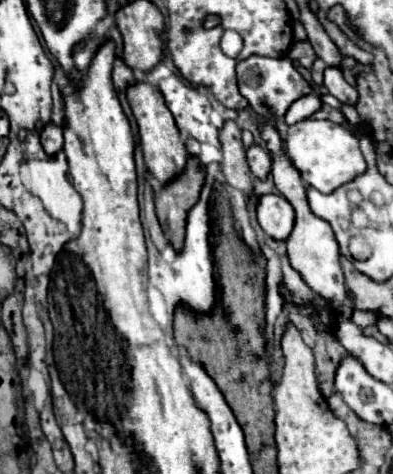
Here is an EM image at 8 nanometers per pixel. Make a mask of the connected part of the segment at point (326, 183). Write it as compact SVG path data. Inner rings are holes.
M319 119L297 121L295 125L289 125L285 145L287 155L293 159L293 165L301 171L305 183L321 193L331 193L337 187L353 181L355 177L367 171L367 163L359 151L357 137L345 125L333 121L319 121Z

